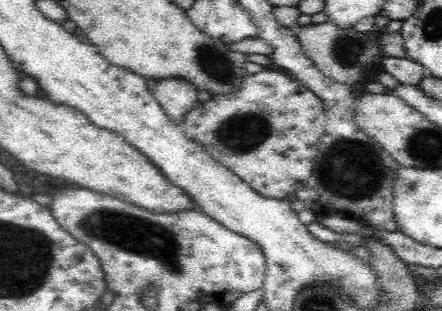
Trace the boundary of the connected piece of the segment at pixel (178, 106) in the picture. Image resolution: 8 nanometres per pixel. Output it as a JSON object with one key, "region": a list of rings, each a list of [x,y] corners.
{"region":[[[171,78],[157,81],[154,94],[169,120],[180,124],[183,116],[198,104],[199,89],[193,87],[189,81]]]}

